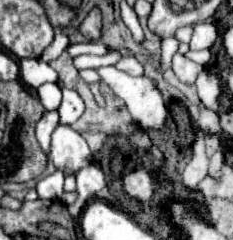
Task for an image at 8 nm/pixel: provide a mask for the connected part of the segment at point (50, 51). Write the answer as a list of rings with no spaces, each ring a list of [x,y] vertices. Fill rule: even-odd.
[[[56,31],[56,33],[54,33],[54,41],[52,41],[50,47],[44,51],[44,55],[46,55],[48,59],[56,59],[56,57],[66,49],[66,45],[68,45],[68,35],[66,35],[64,31]]]

